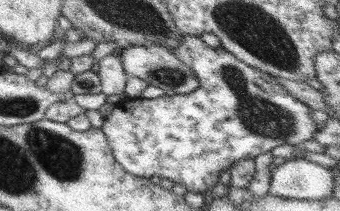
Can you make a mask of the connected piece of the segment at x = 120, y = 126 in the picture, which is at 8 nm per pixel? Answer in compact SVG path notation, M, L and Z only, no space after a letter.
M189 35L183 36L183 40L174 45L171 44L170 51L182 62L186 67L189 67L193 74L195 74L196 79L199 81L199 86L195 88L195 91L183 94L183 95L173 95L171 97L157 97L154 99L145 98L134 98L127 99L115 104L114 110L107 115L105 120L103 120L103 125L100 127L103 131L107 143L111 148L113 157L117 163L120 163L131 175L135 175L141 178L150 177L160 177L160 179L169 179L173 183L181 183L184 185L189 192L206 193L207 189L213 189L213 187L219 182L219 175L222 171L229 169L232 163L235 161L241 161L241 159L253 159L259 154L264 154L271 152L275 147L279 145L299 145L305 141L313 140L315 133L320 133L321 126L317 125L313 118L311 117L311 107L305 105L299 99L295 99L293 95L289 95L275 79L269 74L263 74L254 68L248 67L245 63L238 61L233 55L230 55L227 51L224 51L221 47L217 49L212 49L208 47L205 42L201 39L199 35Z

